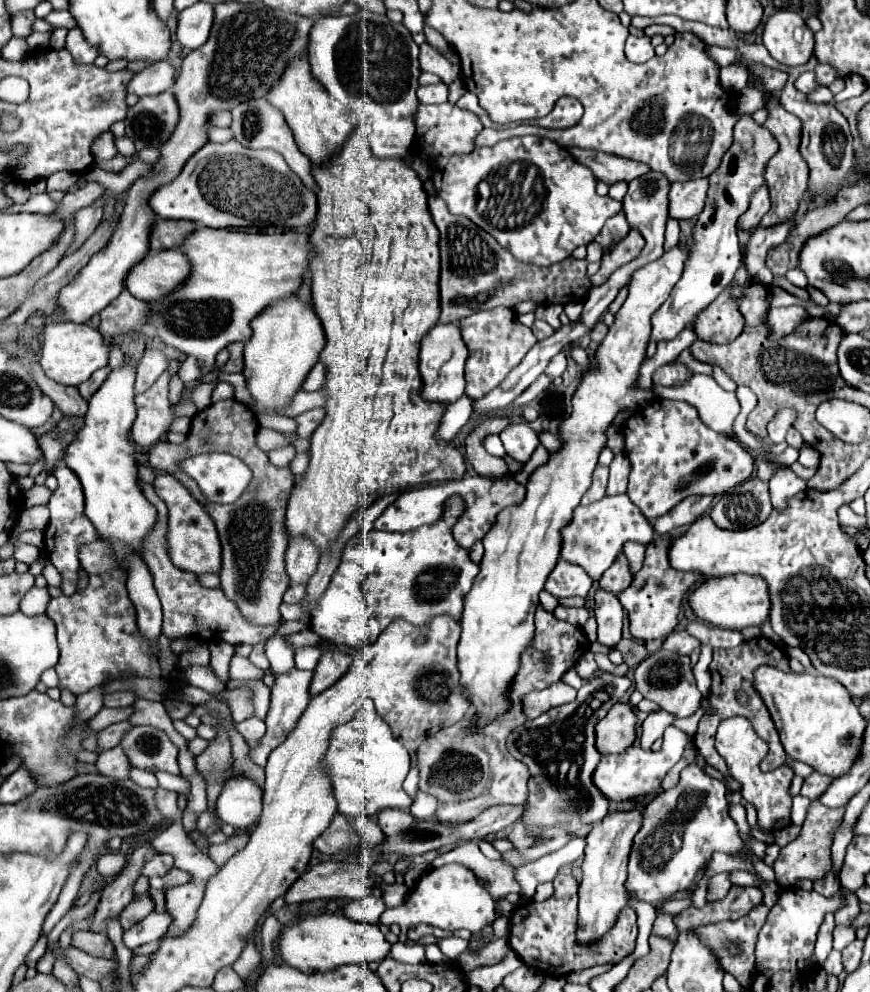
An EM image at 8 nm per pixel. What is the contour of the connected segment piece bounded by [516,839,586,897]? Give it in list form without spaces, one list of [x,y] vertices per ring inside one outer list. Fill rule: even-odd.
[[[574,839],[574,843],[568,843],[566,847],[538,859],[538,861],[522,865],[516,871],[516,879],[522,885],[522,893],[532,897],[538,883],[552,881],[558,875],[558,871],[562,871],[566,865],[570,865],[578,857],[582,857],[584,855],[584,845],[586,845],[584,839]]]

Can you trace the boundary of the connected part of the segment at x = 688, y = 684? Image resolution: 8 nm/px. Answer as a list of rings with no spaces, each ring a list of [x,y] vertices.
[[[660,649],[660,651],[652,653],[650,657],[646,657],[638,665],[638,669],[634,673],[634,683],[636,683],[636,689],[644,695],[644,699],[654,701],[660,709],[670,711],[676,717],[688,717],[700,707],[702,695],[700,695],[700,691],[696,687],[688,657],[674,655],[674,653],[668,653],[668,651]]]

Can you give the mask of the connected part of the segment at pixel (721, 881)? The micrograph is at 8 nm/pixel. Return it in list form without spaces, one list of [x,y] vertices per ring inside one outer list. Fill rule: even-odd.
[[[720,873],[716,877],[712,877],[712,881],[708,883],[708,901],[714,901],[714,899],[722,899],[732,887],[732,881],[730,881],[730,873]]]

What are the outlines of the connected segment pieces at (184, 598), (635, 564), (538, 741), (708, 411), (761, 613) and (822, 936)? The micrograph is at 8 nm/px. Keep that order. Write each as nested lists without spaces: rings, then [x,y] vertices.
[[[140,481],[140,487],[142,487],[144,497],[146,497],[154,507],[156,507],[156,523],[154,523],[154,527],[150,529],[150,533],[148,533],[148,535],[146,535],[146,539],[144,539],[142,557],[146,559],[146,563],[148,563],[150,571],[152,571],[154,587],[156,587],[158,597],[160,597],[160,601],[162,601],[162,611],[164,611],[164,625],[162,625],[162,633],[164,633],[164,635],[168,635],[170,639],[178,639],[178,637],[190,635],[190,637],[206,639],[206,641],[214,639],[214,637],[216,637],[216,633],[218,633],[218,639],[220,639],[220,641],[234,643],[234,645],[240,645],[240,643],[256,645],[256,643],[260,643],[260,641],[264,641],[264,639],[272,637],[272,635],[280,629],[282,621],[280,621],[280,623],[276,623],[276,625],[272,625],[272,627],[270,627],[270,625],[266,625],[266,627],[254,625],[254,623],[250,623],[250,621],[246,621],[246,619],[244,619],[244,615],[240,613],[238,605],[234,605],[234,601],[230,601],[230,599],[224,595],[224,591],[222,591],[220,587],[216,587],[216,589],[206,589],[206,587],[202,587],[202,585],[198,583],[198,579],[196,579],[196,575],[194,575],[194,573],[190,573],[190,571],[182,571],[182,569],[174,567],[174,563],[172,563],[172,561],[170,561],[170,557],[166,555],[166,505],[162,503],[162,499],[158,499],[158,495],[154,493],[154,487],[152,487],[152,485],[148,485],[148,483]]]
[[[630,541],[630,543],[624,545],[622,551],[626,553],[626,557],[628,557],[628,561],[630,561],[632,573],[636,573],[636,571],[642,567],[642,561],[644,561],[644,549],[646,549],[646,545],[634,543],[634,541]]]
[[[602,673],[578,689],[574,703],[554,707],[536,717],[532,729],[522,725],[512,731],[508,739],[510,753],[524,761],[534,775],[534,791],[530,791],[528,797],[528,811],[522,815],[522,819],[530,823],[530,831],[562,823],[570,823],[572,831],[576,831],[576,827],[598,823],[608,815],[610,803],[606,803],[606,799],[598,795],[594,783],[590,783],[590,775],[602,757],[596,749],[594,725],[606,717],[610,707],[618,703],[632,685],[634,683],[628,677]]]
[[[692,375],[690,379],[686,379],[684,385],[674,385],[674,387],[662,387],[662,385],[656,387],[654,385],[652,391],[654,391],[656,397],[664,395],[666,399],[680,399],[680,401],[694,403],[696,409],[698,409],[698,413],[702,415],[702,421],[708,427],[712,427],[716,431],[722,431],[722,433],[734,435],[733,422],[738,413],[740,413],[740,403],[738,403],[738,399],[736,399],[734,393],[724,391],[712,377],[708,377],[708,375]]]
[[[726,575],[710,577],[690,595],[690,605],[700,621],[706,621],[722,629],[744,629],[752,625],[762,625],[770,617],[770,591],[762,577],[752,575]]]
[[[828,913],[824,917],[824,923],[818,929],[818,941],[816,941],[816,951],[814,951],[814,965],[818,967],[822,967],[828,953],[832,951],[832,929],[834,929],[834,917]]]

